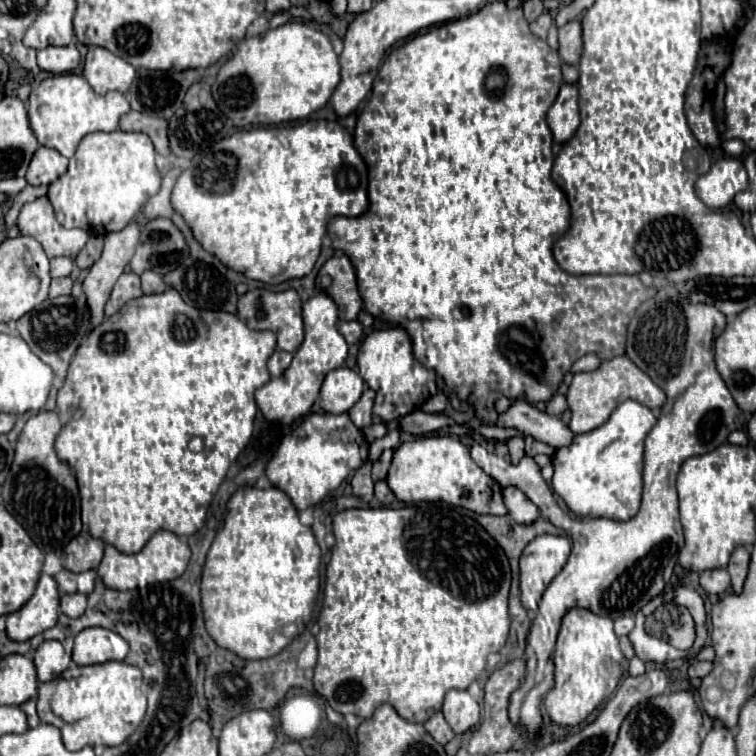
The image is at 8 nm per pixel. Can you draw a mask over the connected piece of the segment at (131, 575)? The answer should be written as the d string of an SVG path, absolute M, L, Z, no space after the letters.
M105 546L105 556L97 568L103 584L113 590L137 588L139 564L135 554L121 554L113 546Z

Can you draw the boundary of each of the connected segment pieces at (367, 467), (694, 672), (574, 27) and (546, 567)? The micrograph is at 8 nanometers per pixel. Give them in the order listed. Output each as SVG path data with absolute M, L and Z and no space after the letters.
M369 460L353 474L351 486L353 486L353 494L359 500L363 500L363 502L373 500L373 480L371 480L371 462Z
M693 662L689 666L689 678L705 678L713 670L711 662Z
M573 20L567 22L563 28L559 28L559 56L563 62L577 66L581 58L583 38L581 38L581 22Z
M537 536L521 554L521 604L537 610L541 594L549 582L561 572L571 552L567 536Z

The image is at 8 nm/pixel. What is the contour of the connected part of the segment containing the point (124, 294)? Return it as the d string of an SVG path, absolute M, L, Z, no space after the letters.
M123 272L121 278L115 282L111 298L105 304L105 316L113 316L117 310L121 310L129 300L139 298L141 292L141 284L139 284L139 276L133 272Z

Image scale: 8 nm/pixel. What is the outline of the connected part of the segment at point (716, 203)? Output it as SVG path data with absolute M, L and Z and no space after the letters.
M725 156L719 158L707 174L703 174L697 184L697 196L709 206L709 208L723 208L727 206L733 196L749 186L747 172L741 160Z

